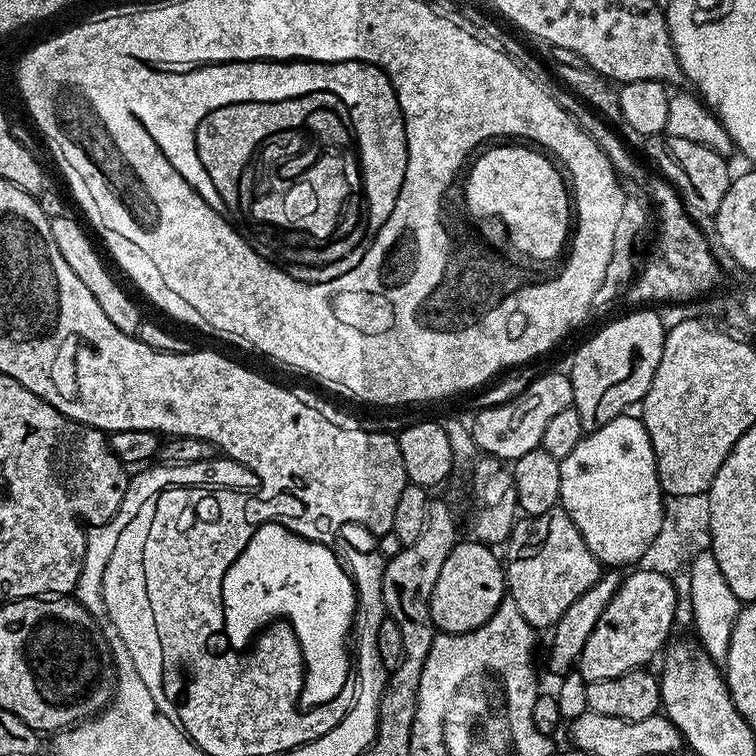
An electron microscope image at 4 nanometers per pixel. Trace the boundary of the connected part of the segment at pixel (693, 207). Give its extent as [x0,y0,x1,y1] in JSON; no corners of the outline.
[643,134,734,222]

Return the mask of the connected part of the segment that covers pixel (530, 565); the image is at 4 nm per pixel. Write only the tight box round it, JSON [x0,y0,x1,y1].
[506,507,602,630]

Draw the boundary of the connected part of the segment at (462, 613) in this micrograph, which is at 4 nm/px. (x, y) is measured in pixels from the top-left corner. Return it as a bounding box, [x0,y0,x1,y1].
[430,538,506,632]

